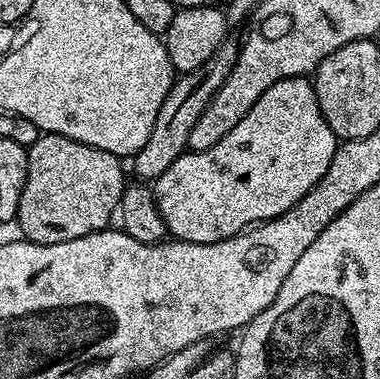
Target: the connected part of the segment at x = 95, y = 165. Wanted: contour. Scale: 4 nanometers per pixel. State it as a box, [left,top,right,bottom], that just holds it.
[16,132,128,246]

